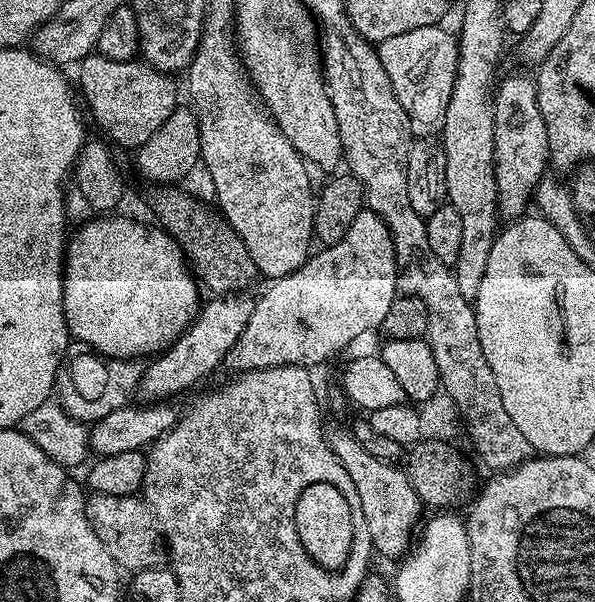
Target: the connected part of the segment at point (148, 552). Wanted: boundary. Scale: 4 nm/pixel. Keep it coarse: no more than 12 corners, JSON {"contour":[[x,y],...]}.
{"contour":[[138,495],[86,497],[85,514],[120,569],[156,563],[161,529]]}

